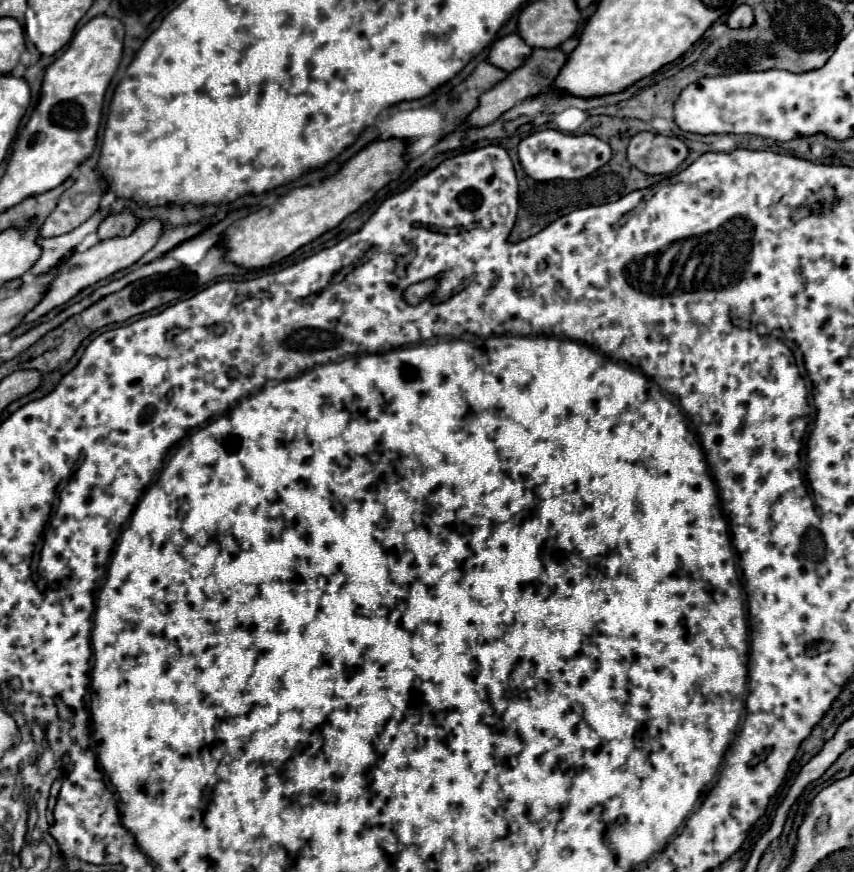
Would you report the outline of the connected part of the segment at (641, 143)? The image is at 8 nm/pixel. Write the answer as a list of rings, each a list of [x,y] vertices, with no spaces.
[[[638,133],[630,139],[628,161],[648,175],[668,175],[686,159],[688,147],[676,137]]]

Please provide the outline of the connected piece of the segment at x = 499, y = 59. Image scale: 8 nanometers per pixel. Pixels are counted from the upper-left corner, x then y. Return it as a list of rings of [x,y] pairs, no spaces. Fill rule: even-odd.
[[[510,33],[510,35],[500,37],[498,41],[494,41],[490,45],[488,63],[492,63],[494,67],[500,67],[506,73],[510,73],[516,67],[520,67],[520,63],[524,63],[524,59],[530,53],[532,53],[532,49],[516,33]]]

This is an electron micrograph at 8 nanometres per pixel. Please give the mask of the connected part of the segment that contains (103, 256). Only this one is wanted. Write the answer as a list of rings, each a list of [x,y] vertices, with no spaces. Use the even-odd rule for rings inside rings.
[[[150,219],[150,221],[146,221],[146,223],[140,223],[140,225],[134,229],[134,233],[128,235],[128,237],[104,239],[104,241],[96,243],[94,247],[90,247],[90,249],[84,251],[84,253],[74,251],[74,253],[66,259],[66,263],[62,263],[60,269],[56,269],[58,275],[56,275],[56,279],[52,281],[52,287],[48,289],[48,295],[24,317],[24,321],[26,321],[26,323],[28,323],[28,321],[36,321],[38,317],[46,315],[50,309],[54,309],[54,307],[64,305],[66,301],[70,301],[70,299],[72,299],[76,293],[80,293],[84,287],[94,285],[94,283],[106,279],[106,277],[114,275],[116,271],[122,271],[122,269],[134,265],[146,251],[150,251],[150,249],[156,245],[156,241],[160,239],[162,231],[164,231],[164,223],[162,223],[160,219]]]

